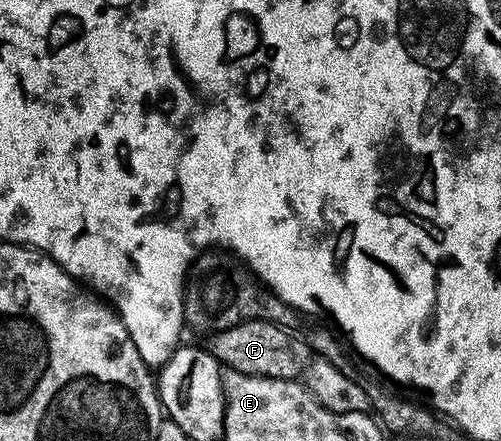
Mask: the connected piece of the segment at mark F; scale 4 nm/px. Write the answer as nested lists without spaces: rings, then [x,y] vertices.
[[[252,319],[231,329],[212,332],[207,349],[222,368],[238,371],[244,375],[262,375],[272,379],[292,379],[304,376],[311,358],[311,348],[304,338],[292,330],[271,325],[267,321]]]

